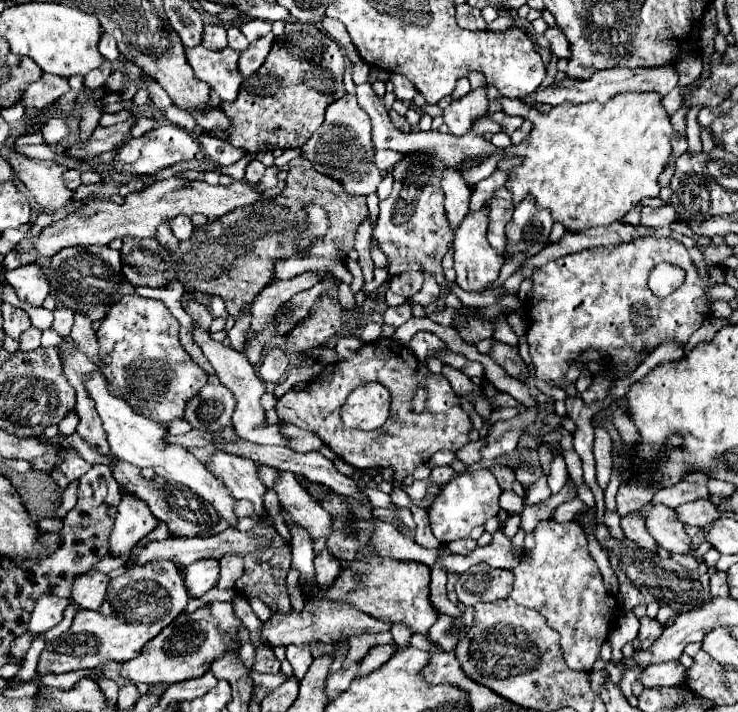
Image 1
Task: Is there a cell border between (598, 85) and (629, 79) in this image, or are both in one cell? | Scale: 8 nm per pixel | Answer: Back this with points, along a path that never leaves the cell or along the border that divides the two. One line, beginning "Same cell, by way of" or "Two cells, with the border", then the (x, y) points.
Same cell, by way of (614, 86)

